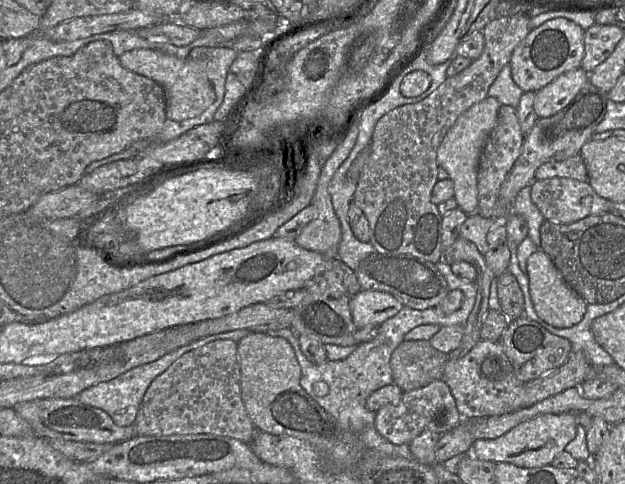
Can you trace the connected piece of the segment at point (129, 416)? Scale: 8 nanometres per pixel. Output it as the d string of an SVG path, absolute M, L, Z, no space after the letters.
M239 329L235 331L211 335L203 339L196 340L186 346L178 348L173 352L172 351L168 352L152 362L133 367L109 381L100 382L91 387L88 387L79 393L77 398L81 402L96 407L107 413L117 426L120 427L131 426L134 424L136 420L143 396L147 388L149 387L150 383L153 381L154 378L163 373L171 364L173 364L182 355L184 355L189 351L198 349L208 343L219 340L232 340L235 342L240 342L250 333L259 333L259 332L250 332L246 329Z

